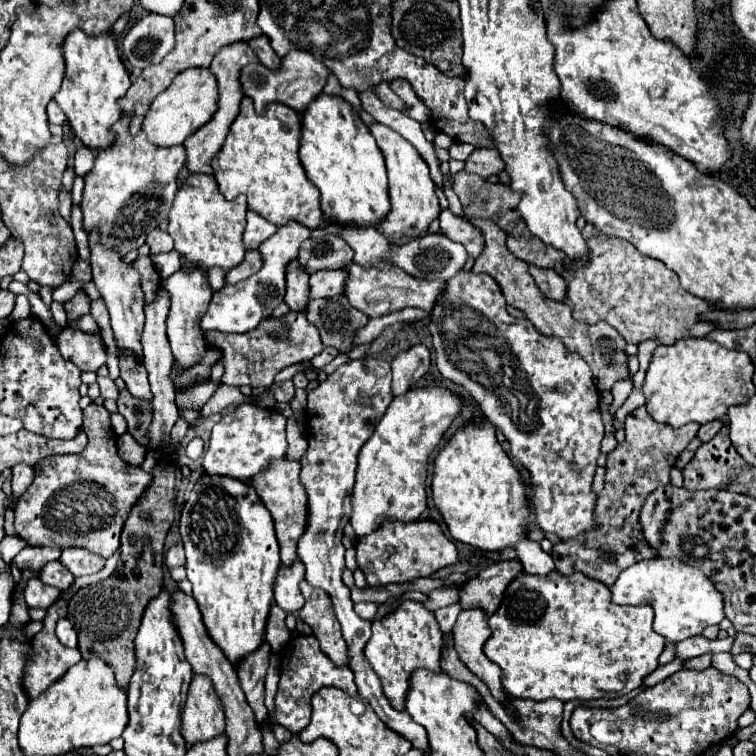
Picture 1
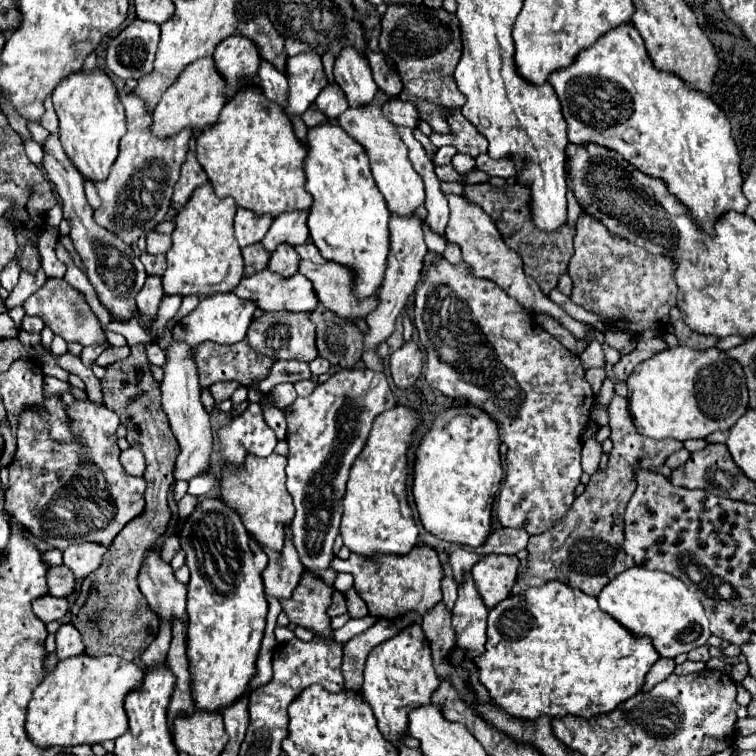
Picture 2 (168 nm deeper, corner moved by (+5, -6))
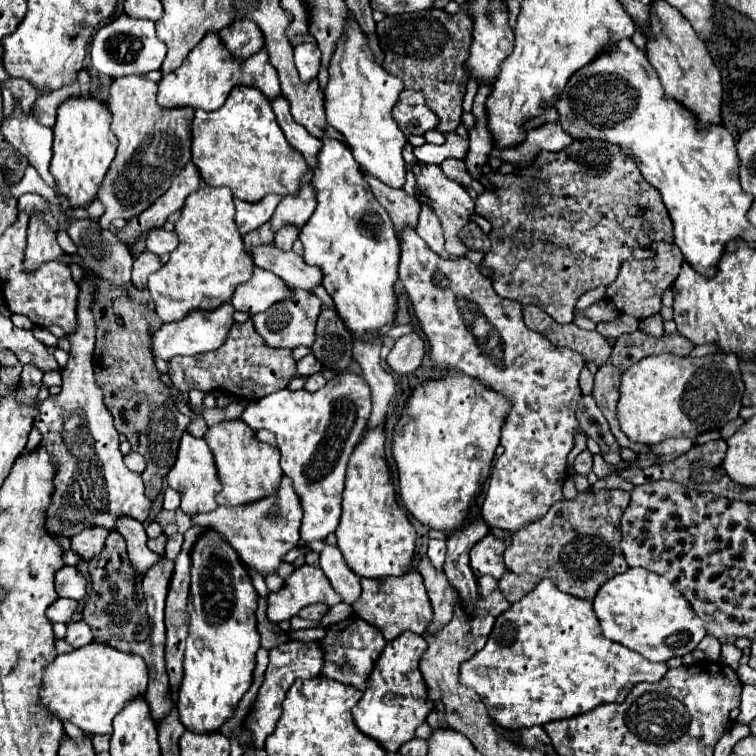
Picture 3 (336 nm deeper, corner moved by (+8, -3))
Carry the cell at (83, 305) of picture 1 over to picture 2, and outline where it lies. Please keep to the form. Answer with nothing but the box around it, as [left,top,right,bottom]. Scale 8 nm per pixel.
[23,278,113,348]

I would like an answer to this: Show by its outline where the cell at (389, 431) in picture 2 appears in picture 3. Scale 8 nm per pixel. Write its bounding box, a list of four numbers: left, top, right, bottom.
[336,429,416,579]

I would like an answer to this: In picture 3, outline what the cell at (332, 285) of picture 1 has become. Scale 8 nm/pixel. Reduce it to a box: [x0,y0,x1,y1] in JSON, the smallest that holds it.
[230,267,292,315]

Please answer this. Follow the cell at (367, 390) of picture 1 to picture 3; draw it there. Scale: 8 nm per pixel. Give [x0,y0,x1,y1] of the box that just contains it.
[240,373,370,543]

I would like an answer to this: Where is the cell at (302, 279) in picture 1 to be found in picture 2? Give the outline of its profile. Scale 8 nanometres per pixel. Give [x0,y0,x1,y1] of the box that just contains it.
[269,244,299,276]

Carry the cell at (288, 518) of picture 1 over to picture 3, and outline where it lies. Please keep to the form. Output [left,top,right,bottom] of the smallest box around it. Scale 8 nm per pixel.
[204,419,282,507]

